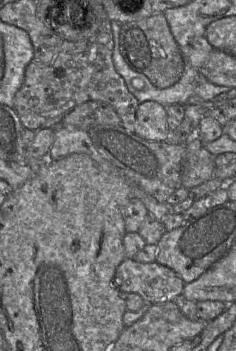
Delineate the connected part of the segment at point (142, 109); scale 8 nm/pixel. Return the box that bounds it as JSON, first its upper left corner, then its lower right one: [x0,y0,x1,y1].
[134,101,170,141]

